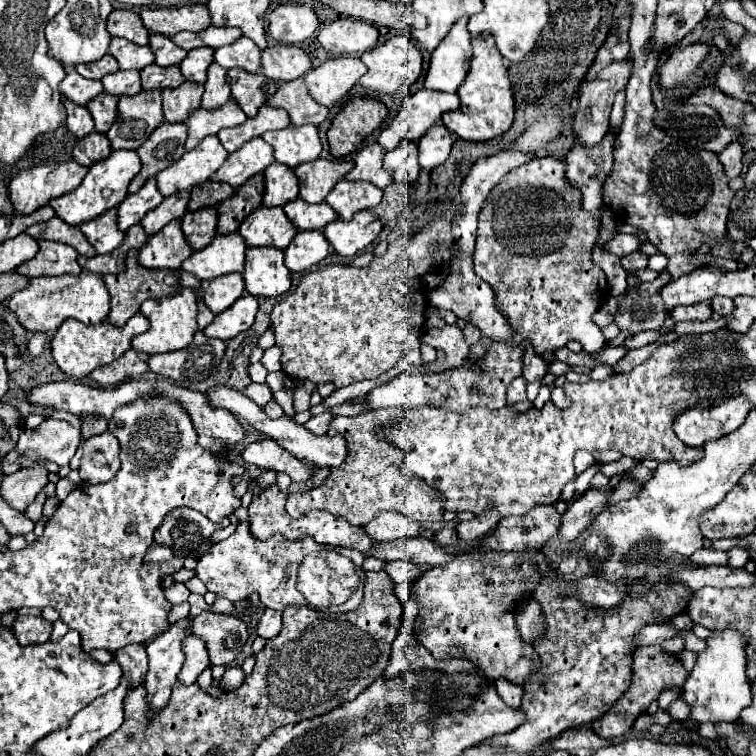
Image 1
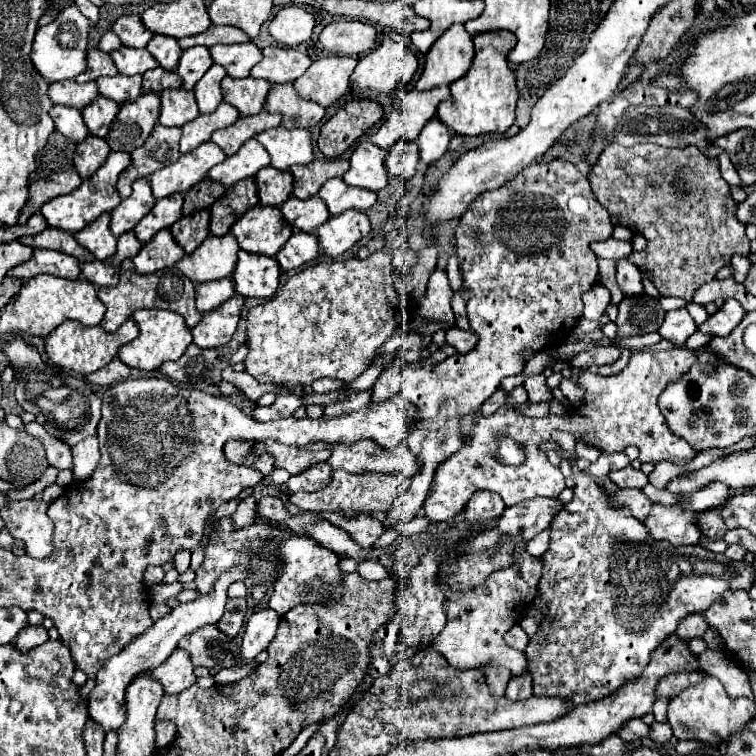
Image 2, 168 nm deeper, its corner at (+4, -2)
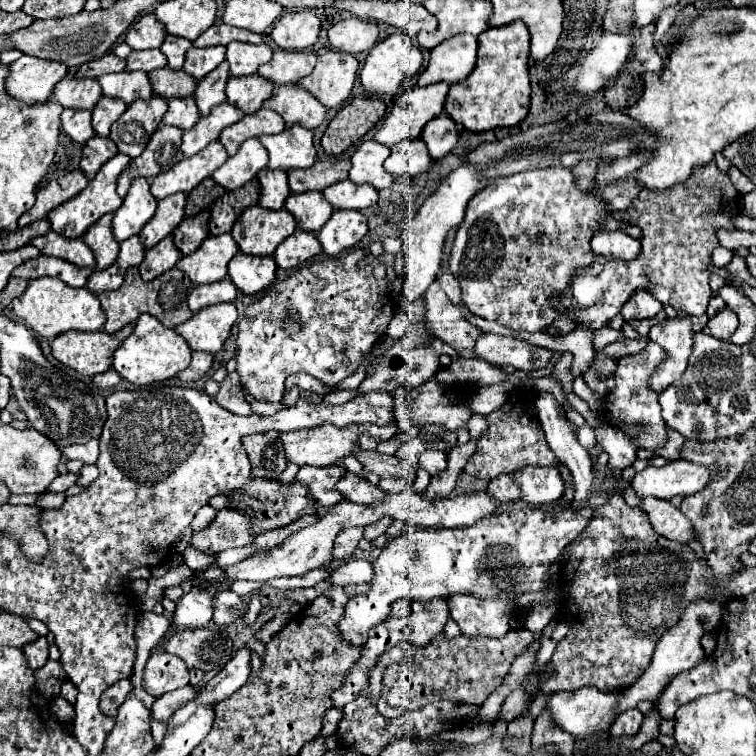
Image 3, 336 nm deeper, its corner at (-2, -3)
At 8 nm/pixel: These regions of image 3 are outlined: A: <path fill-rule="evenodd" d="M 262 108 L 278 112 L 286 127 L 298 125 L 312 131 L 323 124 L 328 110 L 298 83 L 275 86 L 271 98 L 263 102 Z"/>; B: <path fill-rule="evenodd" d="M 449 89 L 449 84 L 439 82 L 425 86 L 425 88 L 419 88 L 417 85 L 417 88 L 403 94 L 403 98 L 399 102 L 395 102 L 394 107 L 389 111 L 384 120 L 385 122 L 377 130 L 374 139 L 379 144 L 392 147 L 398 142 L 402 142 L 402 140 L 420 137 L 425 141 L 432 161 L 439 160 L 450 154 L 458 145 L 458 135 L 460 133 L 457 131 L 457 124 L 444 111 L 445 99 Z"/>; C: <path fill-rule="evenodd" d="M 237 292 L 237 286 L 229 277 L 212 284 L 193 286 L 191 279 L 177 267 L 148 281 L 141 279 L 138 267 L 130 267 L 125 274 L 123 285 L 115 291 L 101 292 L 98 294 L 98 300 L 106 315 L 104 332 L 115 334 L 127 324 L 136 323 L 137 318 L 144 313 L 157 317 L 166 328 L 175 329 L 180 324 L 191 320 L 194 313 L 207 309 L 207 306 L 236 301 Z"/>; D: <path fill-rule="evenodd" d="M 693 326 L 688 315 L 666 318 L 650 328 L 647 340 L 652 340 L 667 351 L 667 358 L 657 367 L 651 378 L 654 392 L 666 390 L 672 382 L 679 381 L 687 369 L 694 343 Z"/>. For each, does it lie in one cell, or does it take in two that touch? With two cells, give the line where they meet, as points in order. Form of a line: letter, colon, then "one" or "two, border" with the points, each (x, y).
A: one
B: two, border (444, 111), (431, 119), (423, 127), (420, 136)
C: two, border (193, 286), (186, 297), (188, 307), (193, 313)
D: one

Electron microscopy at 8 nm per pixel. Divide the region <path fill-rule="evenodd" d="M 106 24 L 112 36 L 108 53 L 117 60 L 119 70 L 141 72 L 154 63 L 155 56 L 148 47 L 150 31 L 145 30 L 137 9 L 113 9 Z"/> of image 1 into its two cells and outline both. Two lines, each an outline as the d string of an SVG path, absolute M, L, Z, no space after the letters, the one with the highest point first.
M113 9L106 20L107 31L114 37L127 39L139 46L148 46L150 31L145 30L141 22L139 11Z
M112 36L108 53L117 60L119 70L137 70L152 65L155 56L148 46L139 46L121 37Z

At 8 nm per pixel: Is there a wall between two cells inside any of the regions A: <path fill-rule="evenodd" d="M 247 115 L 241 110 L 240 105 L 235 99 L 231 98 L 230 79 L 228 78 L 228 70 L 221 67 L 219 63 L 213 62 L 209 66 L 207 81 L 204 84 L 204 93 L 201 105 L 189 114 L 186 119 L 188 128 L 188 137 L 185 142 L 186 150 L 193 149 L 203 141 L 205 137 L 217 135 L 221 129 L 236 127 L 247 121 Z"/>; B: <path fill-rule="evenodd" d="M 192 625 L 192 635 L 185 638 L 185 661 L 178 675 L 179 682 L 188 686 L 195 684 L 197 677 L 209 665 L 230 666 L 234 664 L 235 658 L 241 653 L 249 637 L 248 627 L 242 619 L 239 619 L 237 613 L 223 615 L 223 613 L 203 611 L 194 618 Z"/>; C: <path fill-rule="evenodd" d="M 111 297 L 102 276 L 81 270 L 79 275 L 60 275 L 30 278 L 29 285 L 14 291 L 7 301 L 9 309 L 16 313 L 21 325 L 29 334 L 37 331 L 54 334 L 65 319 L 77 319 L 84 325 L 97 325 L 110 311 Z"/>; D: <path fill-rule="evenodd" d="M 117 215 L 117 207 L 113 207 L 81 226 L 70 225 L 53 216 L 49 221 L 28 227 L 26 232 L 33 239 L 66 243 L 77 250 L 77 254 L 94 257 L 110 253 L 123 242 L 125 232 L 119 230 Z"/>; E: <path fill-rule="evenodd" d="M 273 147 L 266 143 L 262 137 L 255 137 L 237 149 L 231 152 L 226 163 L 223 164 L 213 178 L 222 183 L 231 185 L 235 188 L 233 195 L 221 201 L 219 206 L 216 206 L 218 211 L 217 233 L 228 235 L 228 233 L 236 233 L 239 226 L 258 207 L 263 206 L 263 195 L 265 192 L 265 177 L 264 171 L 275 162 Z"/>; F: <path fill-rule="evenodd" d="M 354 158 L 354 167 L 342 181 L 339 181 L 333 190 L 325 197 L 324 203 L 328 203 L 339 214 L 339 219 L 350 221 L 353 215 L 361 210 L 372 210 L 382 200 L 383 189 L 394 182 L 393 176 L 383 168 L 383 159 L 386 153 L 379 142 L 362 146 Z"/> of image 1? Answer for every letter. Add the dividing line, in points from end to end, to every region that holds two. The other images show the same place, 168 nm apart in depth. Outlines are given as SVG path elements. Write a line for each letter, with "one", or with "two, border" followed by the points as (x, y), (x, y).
A: two, border (230, 98), (215, 108), (207, 109), (199, 106)
B: two, border (192, 635), (196, 634), (204, 640), (210, 664)
C: one
D: two, border (80, 226), (80, 231), (97, 253)
E: two, border (263, 174), (257, 173), (241, 186), (235, 188)
F: two, border (344, 179), (372, 182), (381, 190)

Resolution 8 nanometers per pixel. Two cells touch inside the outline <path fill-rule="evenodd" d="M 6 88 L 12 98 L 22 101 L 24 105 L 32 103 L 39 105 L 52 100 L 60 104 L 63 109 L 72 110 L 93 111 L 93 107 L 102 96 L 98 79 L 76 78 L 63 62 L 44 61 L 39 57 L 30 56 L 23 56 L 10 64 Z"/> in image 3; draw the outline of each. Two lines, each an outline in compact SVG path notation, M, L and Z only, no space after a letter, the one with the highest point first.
M23 56L10 64L7 93L24 105L44 104L51 100L51 93L59 81L70 74L72 70L63 62Z
M68 75L59 81L51 93L50 99L72 110L93 111L102 96L102 88L98 79L80 79Z

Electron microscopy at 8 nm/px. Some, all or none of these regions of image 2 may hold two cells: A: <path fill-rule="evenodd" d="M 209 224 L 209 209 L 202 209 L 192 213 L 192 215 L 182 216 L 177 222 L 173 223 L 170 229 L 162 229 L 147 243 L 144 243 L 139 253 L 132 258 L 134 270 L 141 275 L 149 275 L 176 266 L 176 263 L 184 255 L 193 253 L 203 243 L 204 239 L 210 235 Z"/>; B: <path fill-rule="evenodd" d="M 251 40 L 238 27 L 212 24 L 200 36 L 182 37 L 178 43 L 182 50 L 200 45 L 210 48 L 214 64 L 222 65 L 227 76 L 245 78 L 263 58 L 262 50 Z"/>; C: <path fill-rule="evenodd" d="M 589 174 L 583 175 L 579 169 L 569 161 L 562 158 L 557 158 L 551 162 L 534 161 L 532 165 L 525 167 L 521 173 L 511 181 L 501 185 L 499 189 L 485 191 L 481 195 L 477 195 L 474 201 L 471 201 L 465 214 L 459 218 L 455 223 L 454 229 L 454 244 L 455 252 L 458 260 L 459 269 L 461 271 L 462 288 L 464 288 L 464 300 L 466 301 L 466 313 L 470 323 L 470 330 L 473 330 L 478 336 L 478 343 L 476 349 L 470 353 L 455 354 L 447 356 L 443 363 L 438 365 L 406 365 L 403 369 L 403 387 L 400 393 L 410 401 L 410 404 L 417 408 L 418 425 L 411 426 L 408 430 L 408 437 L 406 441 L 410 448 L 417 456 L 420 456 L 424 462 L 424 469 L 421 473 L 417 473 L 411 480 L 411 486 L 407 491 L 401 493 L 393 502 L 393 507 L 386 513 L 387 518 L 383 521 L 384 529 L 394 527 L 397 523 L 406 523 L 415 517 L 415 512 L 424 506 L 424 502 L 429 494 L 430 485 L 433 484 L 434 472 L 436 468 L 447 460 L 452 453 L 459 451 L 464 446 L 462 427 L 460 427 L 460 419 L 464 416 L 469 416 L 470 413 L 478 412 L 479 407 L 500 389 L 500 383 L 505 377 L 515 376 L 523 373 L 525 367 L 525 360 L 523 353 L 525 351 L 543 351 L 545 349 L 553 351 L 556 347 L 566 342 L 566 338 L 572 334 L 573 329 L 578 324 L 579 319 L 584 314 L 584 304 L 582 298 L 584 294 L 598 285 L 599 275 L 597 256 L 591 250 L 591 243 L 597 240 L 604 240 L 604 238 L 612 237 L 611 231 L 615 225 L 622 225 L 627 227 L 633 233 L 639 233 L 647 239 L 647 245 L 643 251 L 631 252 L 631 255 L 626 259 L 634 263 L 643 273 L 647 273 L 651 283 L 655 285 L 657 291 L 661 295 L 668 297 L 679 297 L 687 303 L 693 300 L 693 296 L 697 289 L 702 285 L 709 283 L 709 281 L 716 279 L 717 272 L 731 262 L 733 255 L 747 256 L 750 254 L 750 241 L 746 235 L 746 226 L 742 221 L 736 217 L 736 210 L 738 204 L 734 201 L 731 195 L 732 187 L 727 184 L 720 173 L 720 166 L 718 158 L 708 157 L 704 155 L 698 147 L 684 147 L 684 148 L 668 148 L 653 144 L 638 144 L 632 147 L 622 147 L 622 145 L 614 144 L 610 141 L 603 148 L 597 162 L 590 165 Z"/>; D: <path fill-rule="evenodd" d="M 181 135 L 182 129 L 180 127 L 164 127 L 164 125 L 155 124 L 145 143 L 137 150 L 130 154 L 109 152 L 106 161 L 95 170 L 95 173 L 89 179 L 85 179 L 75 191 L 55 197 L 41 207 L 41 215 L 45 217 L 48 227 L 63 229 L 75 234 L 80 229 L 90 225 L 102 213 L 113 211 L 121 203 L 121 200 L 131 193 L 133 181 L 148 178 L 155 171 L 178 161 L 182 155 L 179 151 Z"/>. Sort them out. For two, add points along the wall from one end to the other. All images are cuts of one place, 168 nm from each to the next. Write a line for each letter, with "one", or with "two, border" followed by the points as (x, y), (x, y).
A: two, border (170, 229), (170, 235), (185, 254)
B: two, border (250, 42), (217, 43), (210, 48)
C: two, border (587, 176), (586, 178), (593, 195), (609, 214), (610, 222), (613, 226)
D: two, border (130, 154), (130, 161), (118, 175), (115, 183), (116, 192), (121, 199)

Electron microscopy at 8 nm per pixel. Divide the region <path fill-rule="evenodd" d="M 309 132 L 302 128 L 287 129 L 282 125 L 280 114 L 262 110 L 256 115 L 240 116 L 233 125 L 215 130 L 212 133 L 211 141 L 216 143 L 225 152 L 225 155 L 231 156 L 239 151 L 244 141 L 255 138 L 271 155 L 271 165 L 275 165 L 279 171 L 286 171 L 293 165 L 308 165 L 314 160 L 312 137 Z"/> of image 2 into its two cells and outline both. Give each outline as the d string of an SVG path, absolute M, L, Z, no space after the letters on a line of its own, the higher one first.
M262 110L256 115L240 116L233 125L215 130L211 141L216 143L225 155L231 156L239 151L247 139L255 138L261 131L279 127L281 124L280 114Z
M281 124L261 131L255 139L271 155L271 165L275 165L279 171L286 171L293 165L308 165L314 160L309 132L302 128L287 129Z

